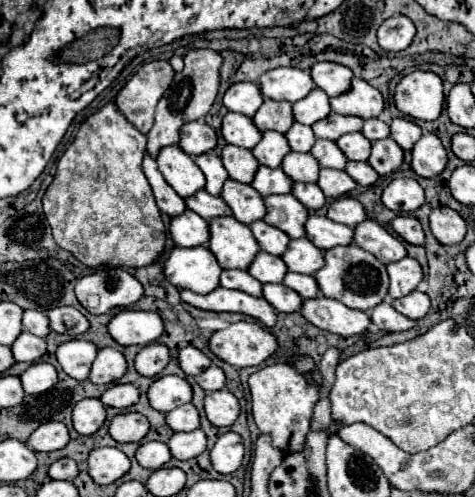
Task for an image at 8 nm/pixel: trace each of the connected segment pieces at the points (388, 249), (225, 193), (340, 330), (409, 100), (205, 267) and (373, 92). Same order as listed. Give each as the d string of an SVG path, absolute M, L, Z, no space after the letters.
M366 219L364 223L354 227L354 243L360 245L362 249L370 251L384 265L400 261L402 257L408 255L404 243L400 239L396 239L382 225L378 225L376 221L370 221L370 219Z
M228 179L222 189L222 199L228 203L234 217L244 225L252 225L254 221L260 221L266 215L264 199L252 185Z
M322 295L304 301L300 313L318 329L330 331L330 333L336 333L342 337L364 333L370 325L368 313L348 309L340 301L334 301L334 299L322 297Z
M430 71L408 73L400 79L394 101L404 115L434 121L440 117L444 107L444 83Z
M176 247L166 259L166 279L178 289L206 295L218 287L222 267L208 247Z
M354 77L352 89L348 93L342 93L342 95L330 99L330 105L332 105L334 113L370 119L370 117L378 117L384 111L384 97L370 83Z

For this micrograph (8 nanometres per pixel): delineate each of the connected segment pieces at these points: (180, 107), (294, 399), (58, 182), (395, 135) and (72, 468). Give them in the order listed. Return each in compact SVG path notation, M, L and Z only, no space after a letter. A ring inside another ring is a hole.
M208 49L188 51L188 55L184 57L184 71L174 75L174 83L170 85L170 89L164 93L164 97L160 99L160 103L156 107L156 123L148 133L150 157L156 159L162 147L178 145L182 125L208 115L208 111L216 99L218 87L220 87L220 75L218 75L220 65L222 65L222 57L214 51L208 51Z
M270 365L248 379L252 395L252 415L262 433L270 433L278 449L300 451L310 427L312 407L318 401L318 387L314 387L304 375L290 365Z
M108 103L98 113L88 117L80 127L76 139L58 161L52 185L48 187L42 205L44 215L52 227L56 243L70 251L80 263L88 267L114 265L140 269L156 263L164 255L166 227L162 213L154 201L150 183L142 173L142 157L146 153L146 135L134 129L114 103Z
M392 119L390 123L390 137L404 149L410 151L414 147L414 143L418 141L418 137L422 137L422 129L408 121L408 119Z
M58 459L48 469L48 477L50 479L72 481L76 475L78 475L78 467L76 467L76 463L72 459Z

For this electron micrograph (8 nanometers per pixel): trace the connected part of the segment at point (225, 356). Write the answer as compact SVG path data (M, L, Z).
M240 321L212 333L208 347L218 359L240 369L268 359L276 349L276 337L258 323Z

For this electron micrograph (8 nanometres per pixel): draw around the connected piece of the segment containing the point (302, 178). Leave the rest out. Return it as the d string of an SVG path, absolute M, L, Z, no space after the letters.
M294 151L284 157L282 169L296 183L298 181L300 183L316 183L318 173L320 173L320 165L318 165L318 161L314 161L314 155L294 153Z

